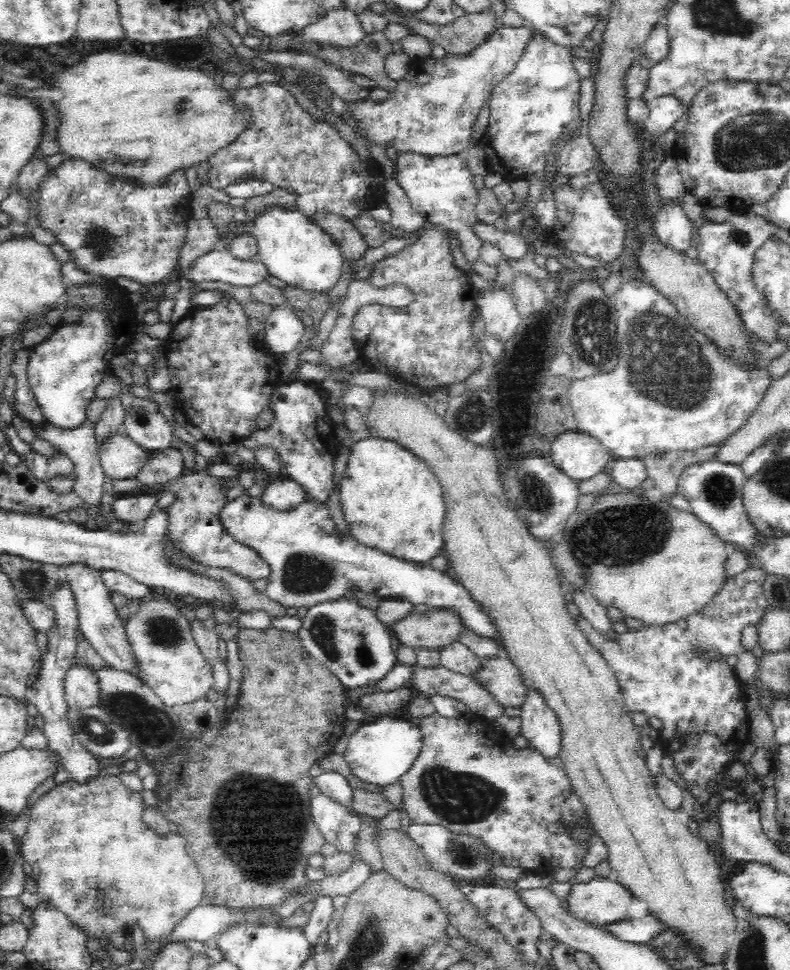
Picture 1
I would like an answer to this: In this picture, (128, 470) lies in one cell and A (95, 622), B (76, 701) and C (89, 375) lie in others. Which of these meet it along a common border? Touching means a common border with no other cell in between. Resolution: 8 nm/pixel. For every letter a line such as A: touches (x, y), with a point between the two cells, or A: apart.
A: apart
B: apart
C: apart

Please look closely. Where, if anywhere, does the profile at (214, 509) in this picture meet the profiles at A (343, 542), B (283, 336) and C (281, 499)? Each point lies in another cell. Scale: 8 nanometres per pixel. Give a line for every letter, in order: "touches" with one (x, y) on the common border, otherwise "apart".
A: touches (240, 541)
B: apart
C: apart

